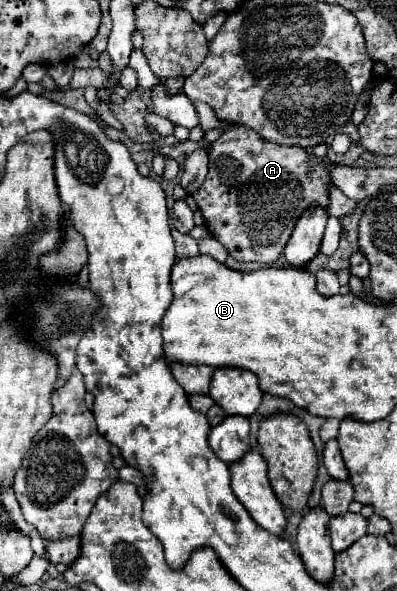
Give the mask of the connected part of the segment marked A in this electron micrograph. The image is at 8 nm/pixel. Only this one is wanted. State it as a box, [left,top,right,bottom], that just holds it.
[193,126,331,262]

